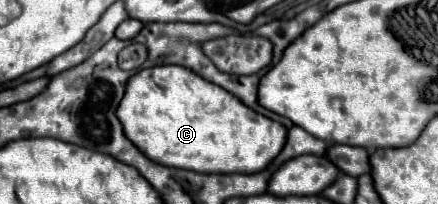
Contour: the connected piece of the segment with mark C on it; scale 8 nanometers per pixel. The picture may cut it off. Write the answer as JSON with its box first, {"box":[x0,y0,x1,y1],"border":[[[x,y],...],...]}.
{"box":[119,65,287,173],"border":[[[181,65],[141,69],[127,83],[119,119],[127,137],[153,161],[201,173],[257,173],[285,147],[287,129],[243,105],[223,87]]]}

